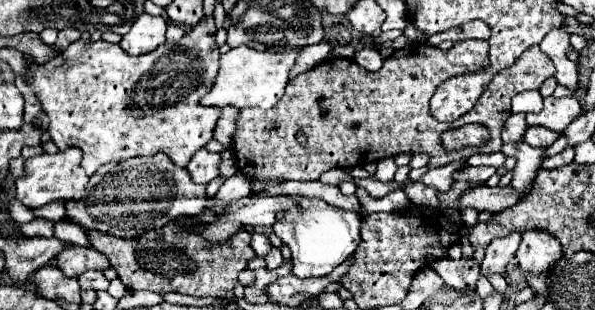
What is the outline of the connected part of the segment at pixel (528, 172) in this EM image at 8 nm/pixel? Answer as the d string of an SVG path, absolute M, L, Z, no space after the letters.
M513 142L513 144L503 144L501 152L506 157L517 158L517 166L515 166L515 174L513 174L511 186L521 190L521 192L529 190L537 170L541 168L543 150L531 148L527 142Z

